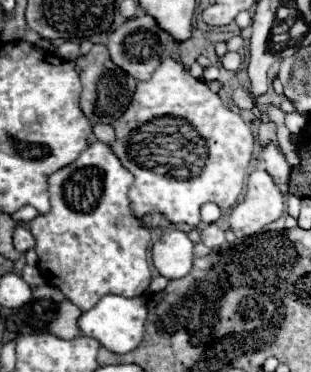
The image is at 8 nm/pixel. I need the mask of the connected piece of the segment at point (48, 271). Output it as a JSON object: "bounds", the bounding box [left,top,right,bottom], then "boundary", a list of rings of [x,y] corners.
{"bounds":[29,142,151,312],"boundary":[[[95,142],[91,144],[73,164],[65,166],[63,170],[57,170],[55,174],[51,174],[49,178],[49,198],[51,198],[51,210],[47,216],[37,216],[35,220],[29,222],[29,230],[31,234],[35,236],[35,252],[39,256],[39,272],[41,276],[45,278],[47,284],[51,286],[57,286],[75,306],[79,306],[83,312],[85,310],[91,310],[99,298],[107,296],[107,294],[117,294],[117,296],[125,296],[125,298],[133,298],[133,296],[141,296],[147,292],[149,288],[149,282],[151,282],[151,272],[149,272],[149,264],[147,264],[147,246],[149,246],[149,240],[151,240],[151,232],[147,228],[141,226],[141,220],[135,218],[131,214],[131,208],[129,208],[129,198],[127,198],[127,192],[129,192],[129,186],[133,182],[133,176],[127,168],[123,168],[123,164],[119,162],[119,158],[115,158],[115,154],[111,154],[111,148],[103,142]]]}

